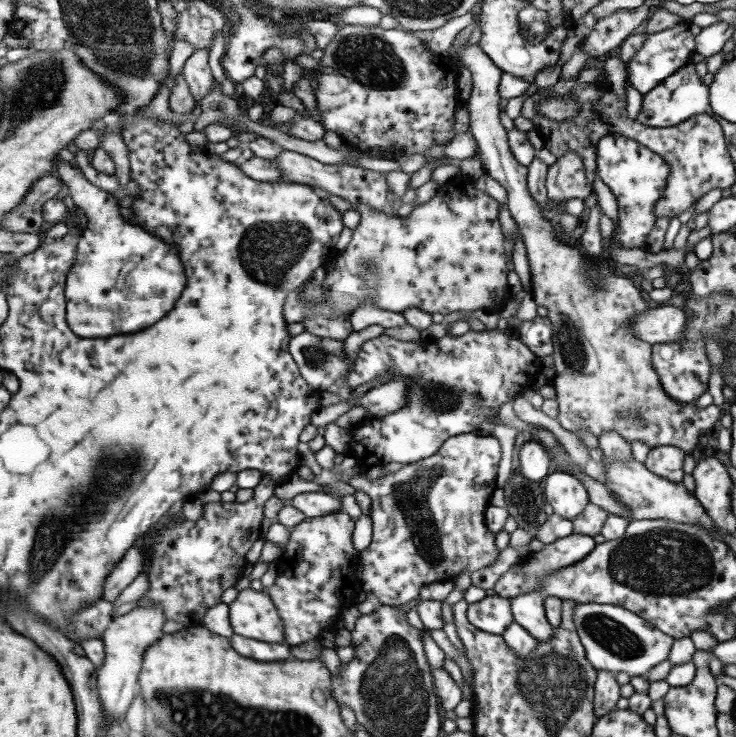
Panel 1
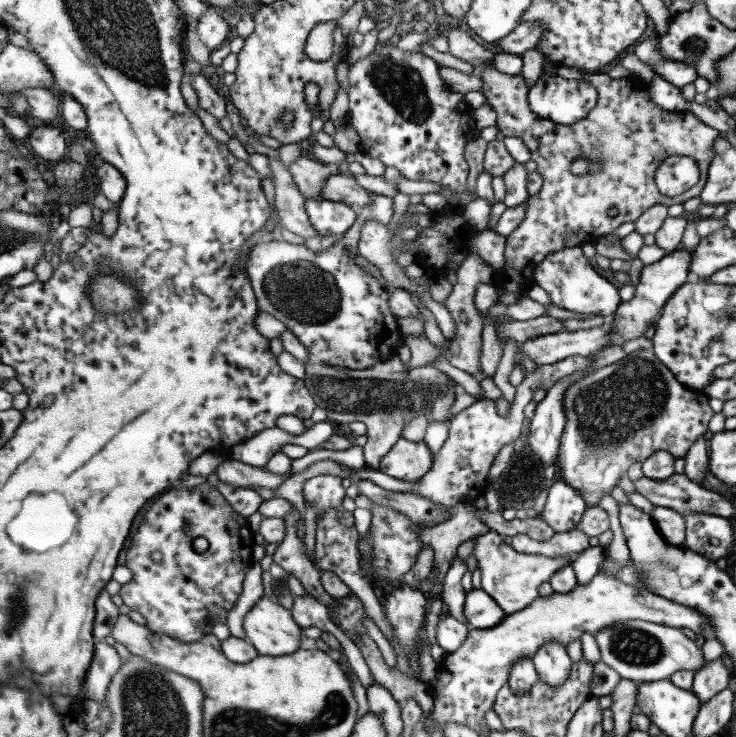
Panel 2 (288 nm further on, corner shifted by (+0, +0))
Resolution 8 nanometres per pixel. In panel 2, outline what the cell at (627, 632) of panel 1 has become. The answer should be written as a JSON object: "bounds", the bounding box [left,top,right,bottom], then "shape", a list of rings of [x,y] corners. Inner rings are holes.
{"bounds":[593,620,707,684],"shape":[[[627,620],[599,630],[597,634],[593,634],[593,638],[599,646],[599,662],[613,668],[621,676],[621,680],[633,680],[635,684],[667,680],[679,670],[697,672],[707,664],[701,650],[683,634],[681,628],[669,628],[643,620]]]}

